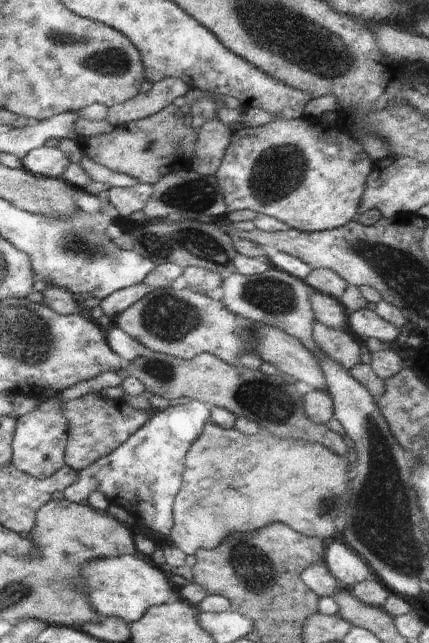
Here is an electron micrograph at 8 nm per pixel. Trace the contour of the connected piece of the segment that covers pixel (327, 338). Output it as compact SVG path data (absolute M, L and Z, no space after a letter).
M320 321L312 324L312 338L320 348L320 352L328 353L340 364L350 370L355 364L360 363L361 346L348 332L339 327L329 327Z

